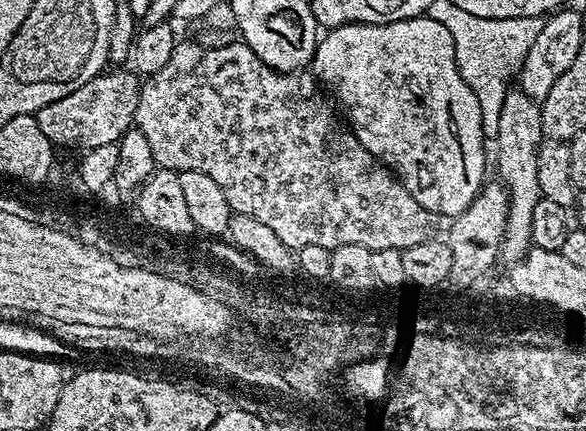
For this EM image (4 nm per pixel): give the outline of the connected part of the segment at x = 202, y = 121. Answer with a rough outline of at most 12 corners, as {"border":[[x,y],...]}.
{"border":[[178,41],[136,130],[293,249],[436,216],[313,74]]}

